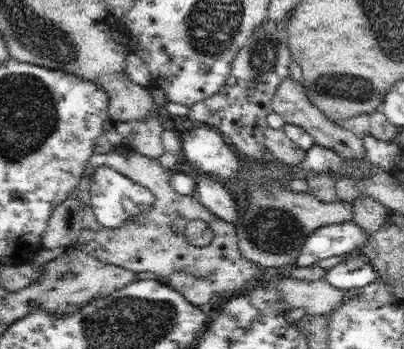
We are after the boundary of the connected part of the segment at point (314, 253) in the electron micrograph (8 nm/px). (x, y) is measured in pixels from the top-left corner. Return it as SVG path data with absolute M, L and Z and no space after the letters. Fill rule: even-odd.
M353 220L324 225L301 242L293 262L297 266L314 265L323 258L361 249L370 237L365 228L358 226Z

